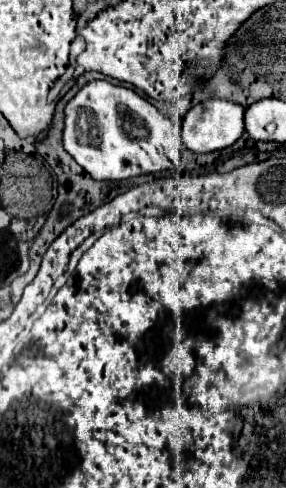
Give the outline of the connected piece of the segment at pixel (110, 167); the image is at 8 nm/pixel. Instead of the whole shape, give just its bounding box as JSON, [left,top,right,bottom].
[62,80,180,180]

